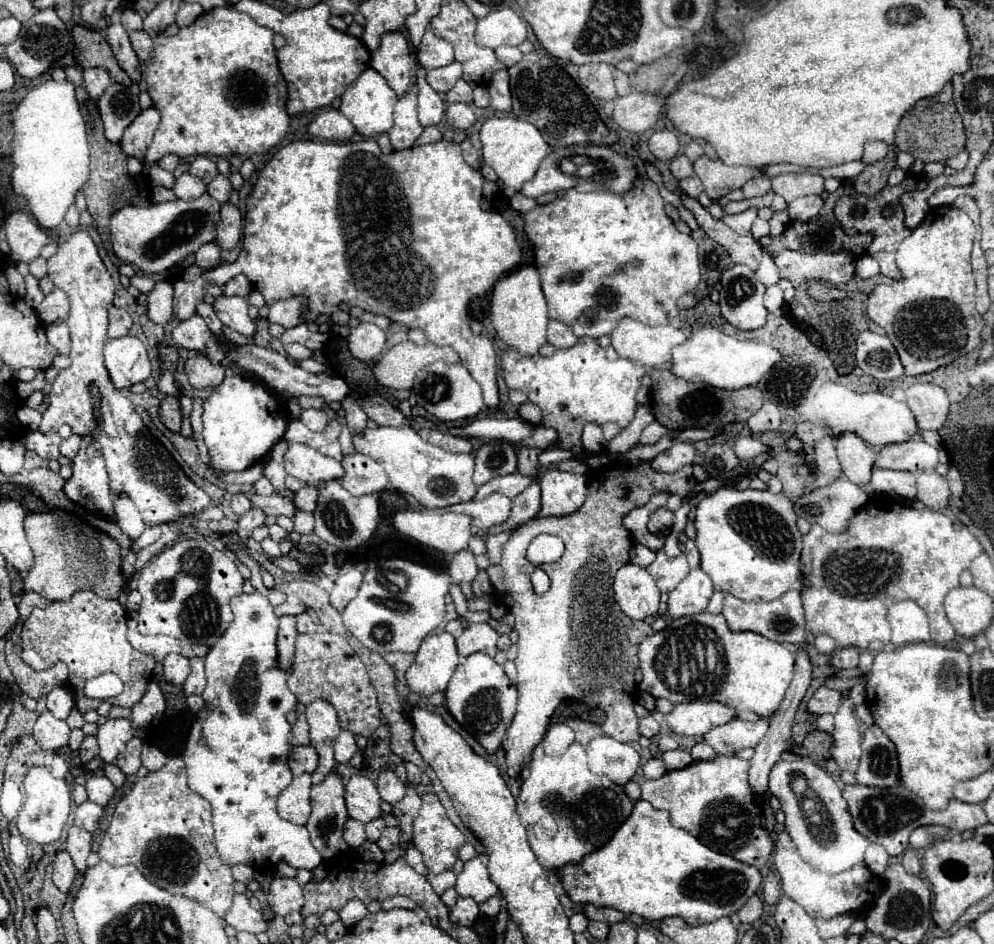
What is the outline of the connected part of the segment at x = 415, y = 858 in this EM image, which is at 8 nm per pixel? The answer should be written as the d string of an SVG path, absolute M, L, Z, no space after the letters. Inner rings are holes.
M409 845L407 849L405 849L405 853L403 853L403 857L407 859L407 863L417 871L417 873L423 873L423 875L427 875L427 867L423 865L423 857L421 857L421 853L413 847L413 845Z

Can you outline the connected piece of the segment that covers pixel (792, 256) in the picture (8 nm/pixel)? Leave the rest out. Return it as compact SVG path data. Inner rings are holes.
M781 251L775 255L775 265L781 269L781 277L789 279L793 287L807 281L841 285L855 275L855 255L847 251L811 255L801 251Z

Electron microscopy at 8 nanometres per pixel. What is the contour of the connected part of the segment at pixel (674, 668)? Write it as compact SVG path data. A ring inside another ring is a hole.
M707 611L673 619L665 631L643 639L639 643L639 661L643 671L639 687L655 699L669 699L671 703L719 701L737 711L755 711L759 717L771 717L777 711L793 679L795 665L793 653L783 643L753 631L731 631L723 615ZM711 629L723 647L727 673L711 673Z

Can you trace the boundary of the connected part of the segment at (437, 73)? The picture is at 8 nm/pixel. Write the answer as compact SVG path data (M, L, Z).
M453 61L451 65L429 69L427 71L427 83L437 93L447 93L457 83L457 79L461 77L461 73L463 73L463 67L459 65L459 61Z

